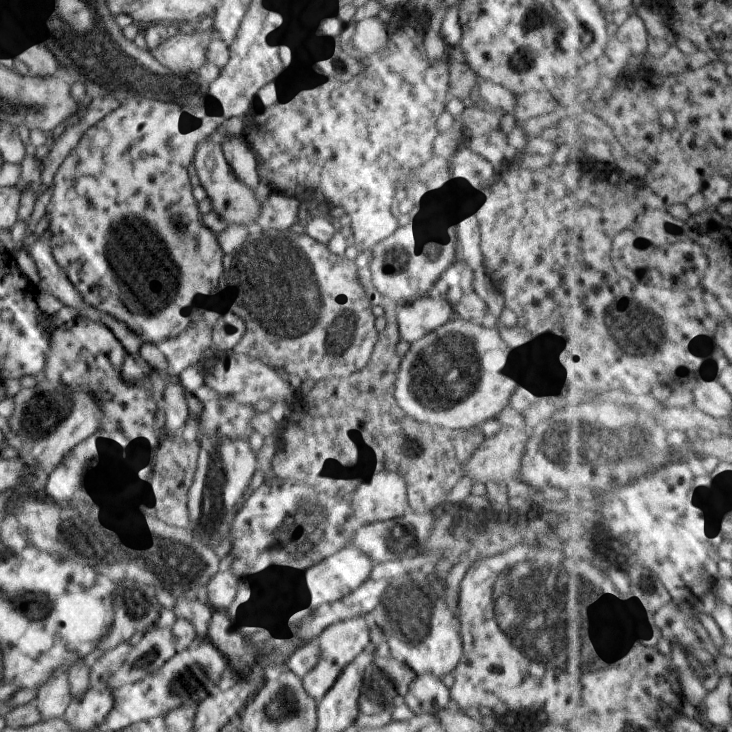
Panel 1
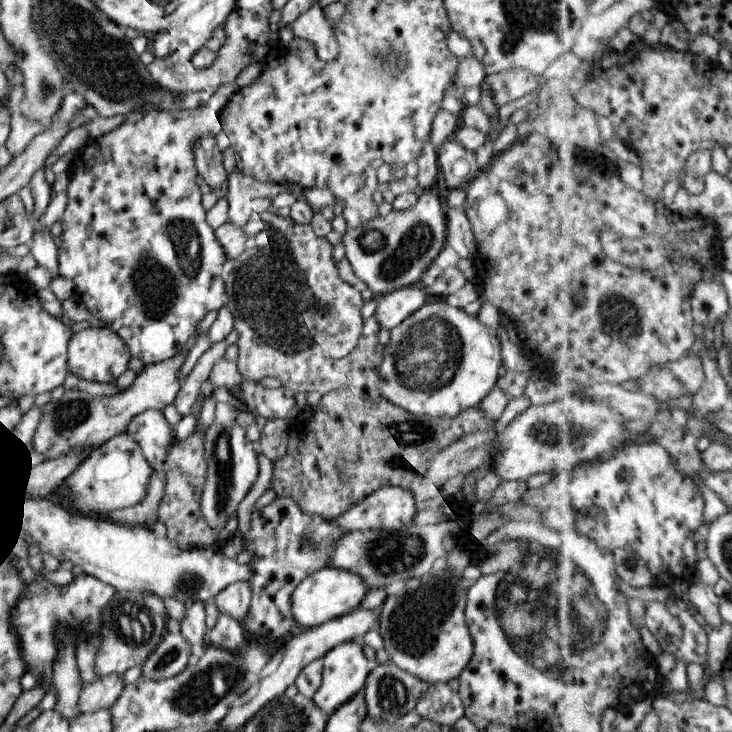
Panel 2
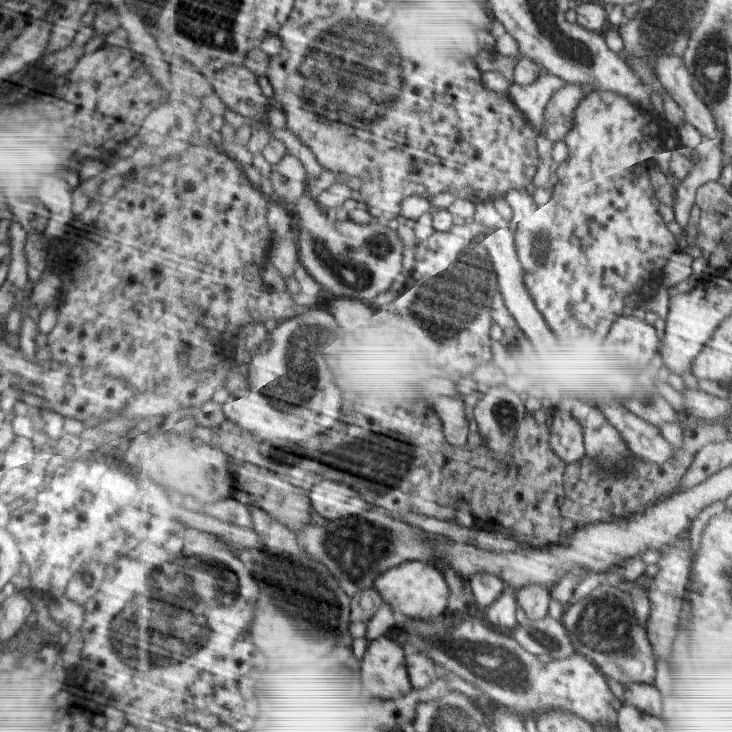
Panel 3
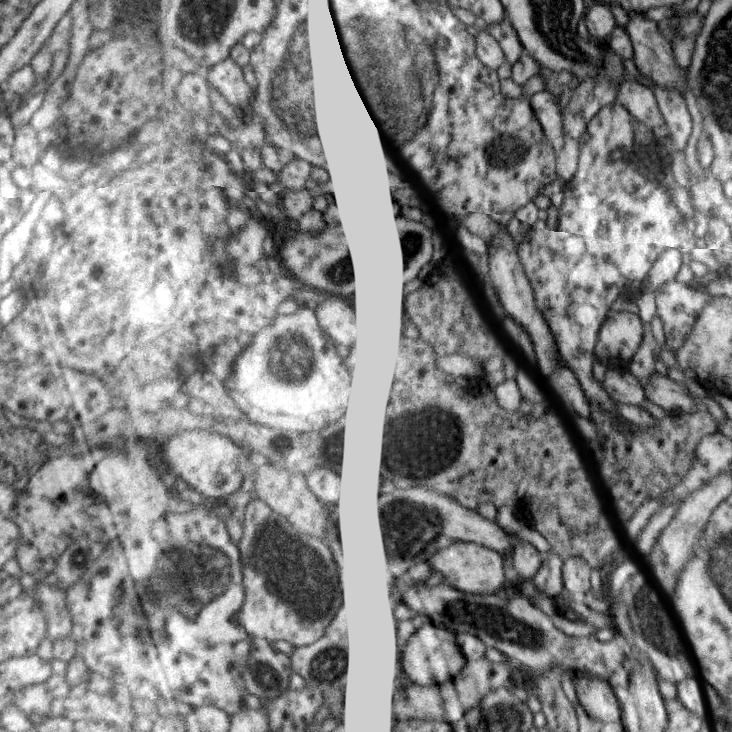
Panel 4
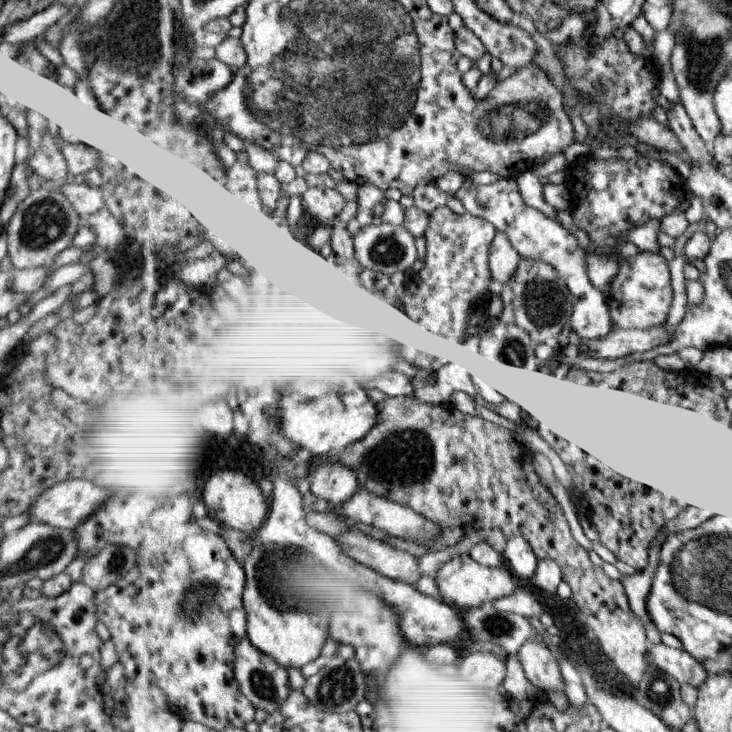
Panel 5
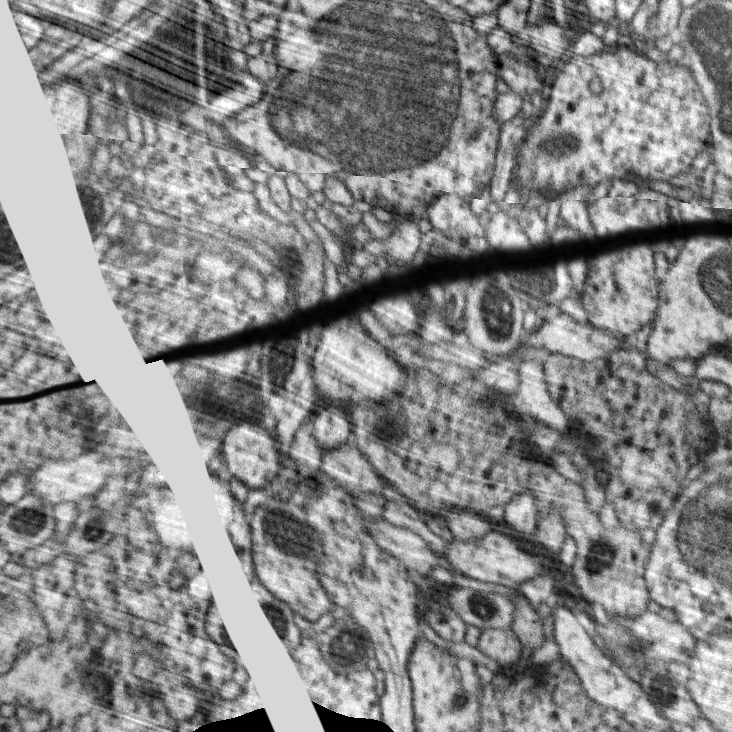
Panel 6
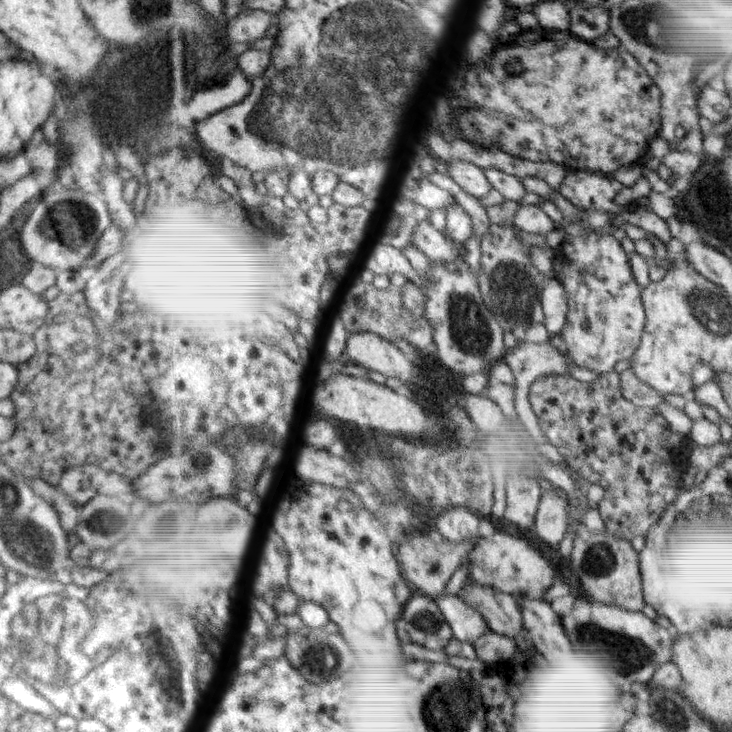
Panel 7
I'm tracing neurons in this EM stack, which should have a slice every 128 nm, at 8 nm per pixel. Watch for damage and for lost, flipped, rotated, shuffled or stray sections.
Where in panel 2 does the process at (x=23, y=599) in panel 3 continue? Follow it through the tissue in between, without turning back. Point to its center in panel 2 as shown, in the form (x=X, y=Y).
(x=705, y=598)

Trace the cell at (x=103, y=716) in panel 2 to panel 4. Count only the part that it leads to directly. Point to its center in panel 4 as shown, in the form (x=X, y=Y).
(x=683, y=726)

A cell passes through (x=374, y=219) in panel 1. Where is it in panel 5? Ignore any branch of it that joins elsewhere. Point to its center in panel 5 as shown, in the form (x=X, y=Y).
(x=344, y=61)

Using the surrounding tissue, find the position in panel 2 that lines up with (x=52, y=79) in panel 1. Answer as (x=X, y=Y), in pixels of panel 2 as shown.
(x=61, y=94)

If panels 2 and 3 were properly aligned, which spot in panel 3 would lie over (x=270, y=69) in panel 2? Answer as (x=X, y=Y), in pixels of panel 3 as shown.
(x=467, y=77)

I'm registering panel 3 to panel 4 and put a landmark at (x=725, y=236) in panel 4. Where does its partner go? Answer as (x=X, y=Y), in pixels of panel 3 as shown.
(x=700, y=237)

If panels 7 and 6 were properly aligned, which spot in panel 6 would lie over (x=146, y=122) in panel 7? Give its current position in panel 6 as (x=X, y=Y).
(x=177, y=120)

